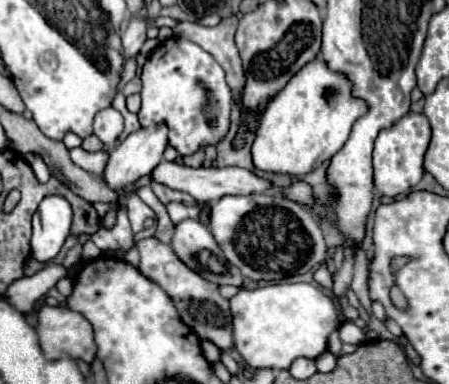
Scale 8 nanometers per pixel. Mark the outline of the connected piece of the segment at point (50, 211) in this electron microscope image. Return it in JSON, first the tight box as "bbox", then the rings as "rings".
{"bbox":[31,196,73,262],"rings":[[[47,196],[33,214],[31,256],[39,262],[51,262],[69,236],[73,220],[71,204],[63,196]]]}

